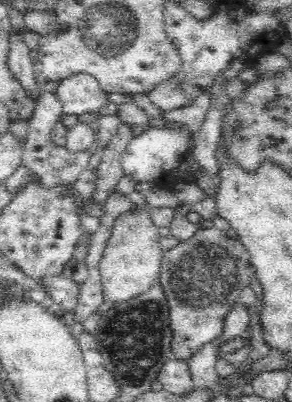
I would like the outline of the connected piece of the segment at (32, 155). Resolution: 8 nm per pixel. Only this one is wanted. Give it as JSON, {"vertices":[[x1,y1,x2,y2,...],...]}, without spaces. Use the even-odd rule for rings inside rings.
{"vertices":[[44,91,40,97,35,111,31,114,29,121,29,130,25,138,25,145,23,146,22,153,22,166,33,169,41,176,41,181,46,186,56,184,72,184,74,183,79,174,88,168,90,158,96,148,96,143,91,148,86,150,70,150,65,146,58,146,51,139,50,126,54,120,58,119,62,110,62,104,58,102,58,97,54,93]]}

